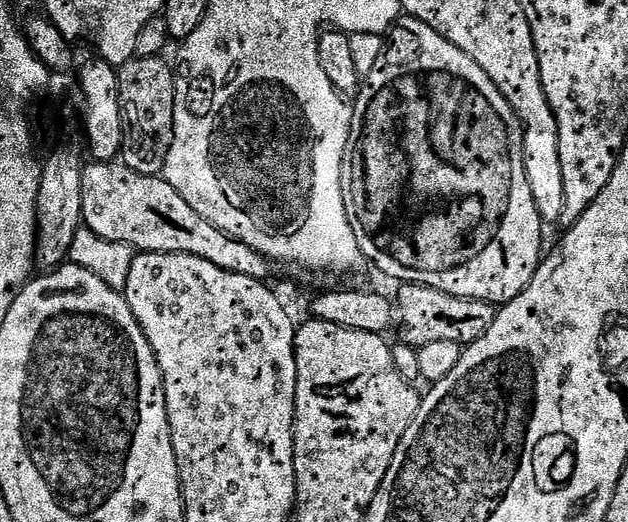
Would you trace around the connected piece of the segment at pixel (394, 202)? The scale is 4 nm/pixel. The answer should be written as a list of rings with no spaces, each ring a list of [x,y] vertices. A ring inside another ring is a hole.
[[[417,50],[417,56],[393,56],[391,62],[378,60],[372,66],[372,70],[365,74],[361,85],[357,91],[357,97],[353,102],[354,113],[351,115],[351,138],[347,142],[347,156],[343,160],[343,174],[351,174],[351,166],[363,166],[363,170],[359,170],[359,182],[363,182],[363,186],[359,186],[359,190],[363,190],[363,194],[359,194],[359,198],[355,198],[355,202],[359,202],[359,222],[363,222],[363,234],[415,234],[419,238],[427,238],[429,240],[429,258],[421,258],[415,264],[423,266],[423,270],[435,270],[435,266],[451,266],[451,262],[459,262],[459,258],[469,256],[476,249],[474,247],[482,240],[492,224],[499,227],[495,230],[495,235],[488,240],[480,249],[474,251],[474,261],[470,265],[463,266],[463,269],[452,270],[446,274],[420,273],[412,268],[413,264],[409,261],[400,263],[401,270],[408,270],[406,281],[411,284],[421,286],[432,286],[438,290],[449,292],[453,296],[461,296],[462,298],[476,298],[482,302],[492,304],[502,303],[504,300],[510,300],[523,289],[531,280],[532,273],[541,261],[541,253],[539,249],[543,246],[543,229],[545,223],[543,218],[537,212],[537,206],[533,200],[533,192],[529,192],[529,180],[525,176],[525,168],[522,167],[515,174],[513,184],[509,184],[509,200],[503,198],[487,198],[487,192],[483,192],[485,198],[475,198],[475,168],[473,168],[473,112],[457,112],[457,110],[469,110],[469,104],[475,102],[473,96],[479,96],[479,90],[463,76],[453,74],[453,70],[441,70],[439,66],[431,66],[431,60],[427,58],[423,62],[421,52]],[[395,58],[417,58],[419,60],[419,72],[407,72],[407,64],[399,64]],[[497,212],[503,212],[503,217],[497,217]]]

